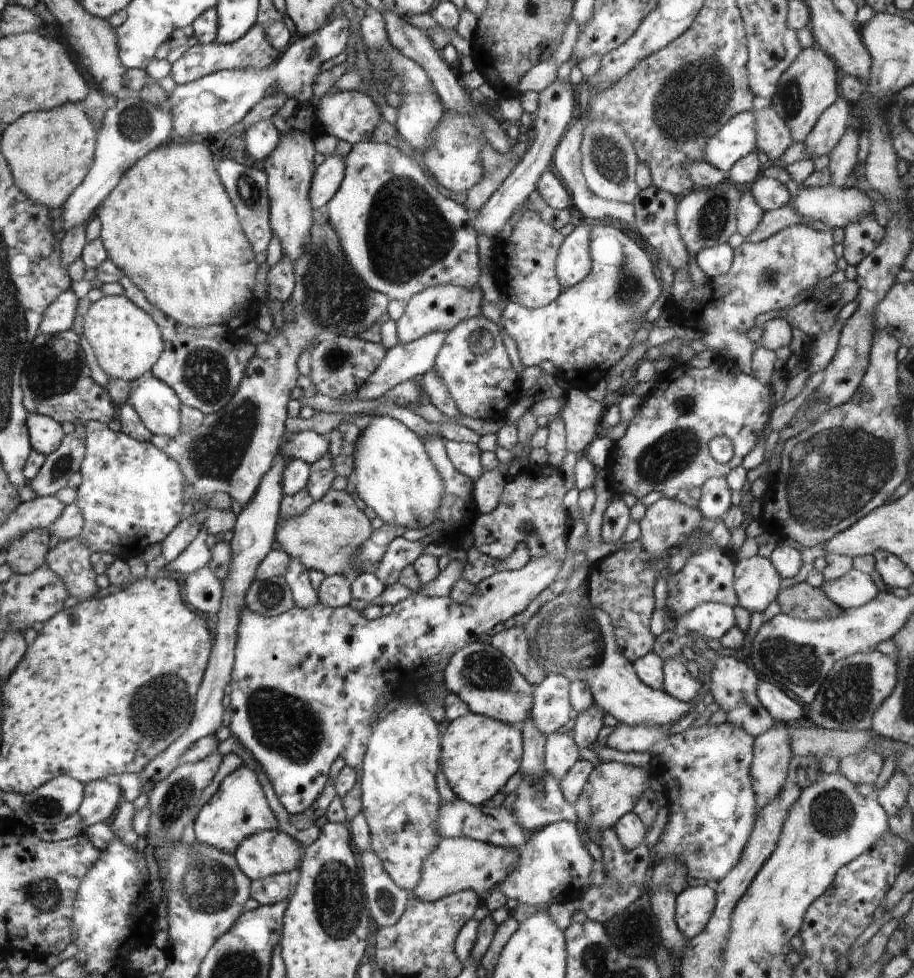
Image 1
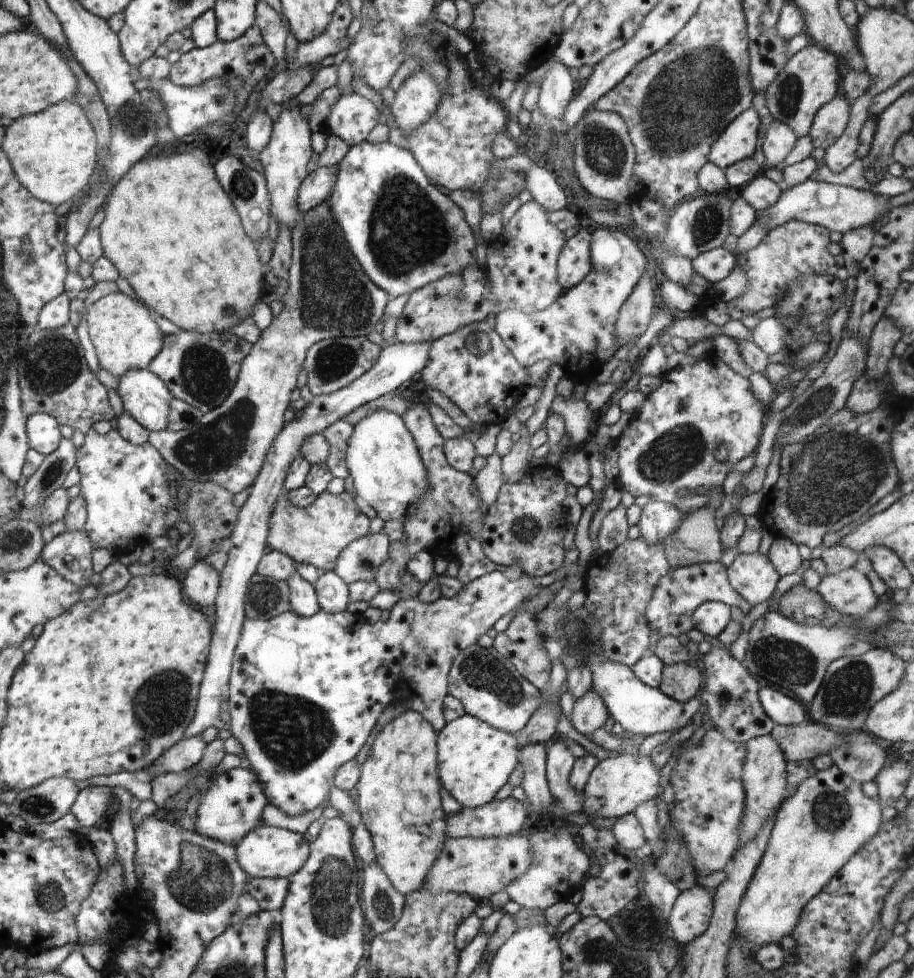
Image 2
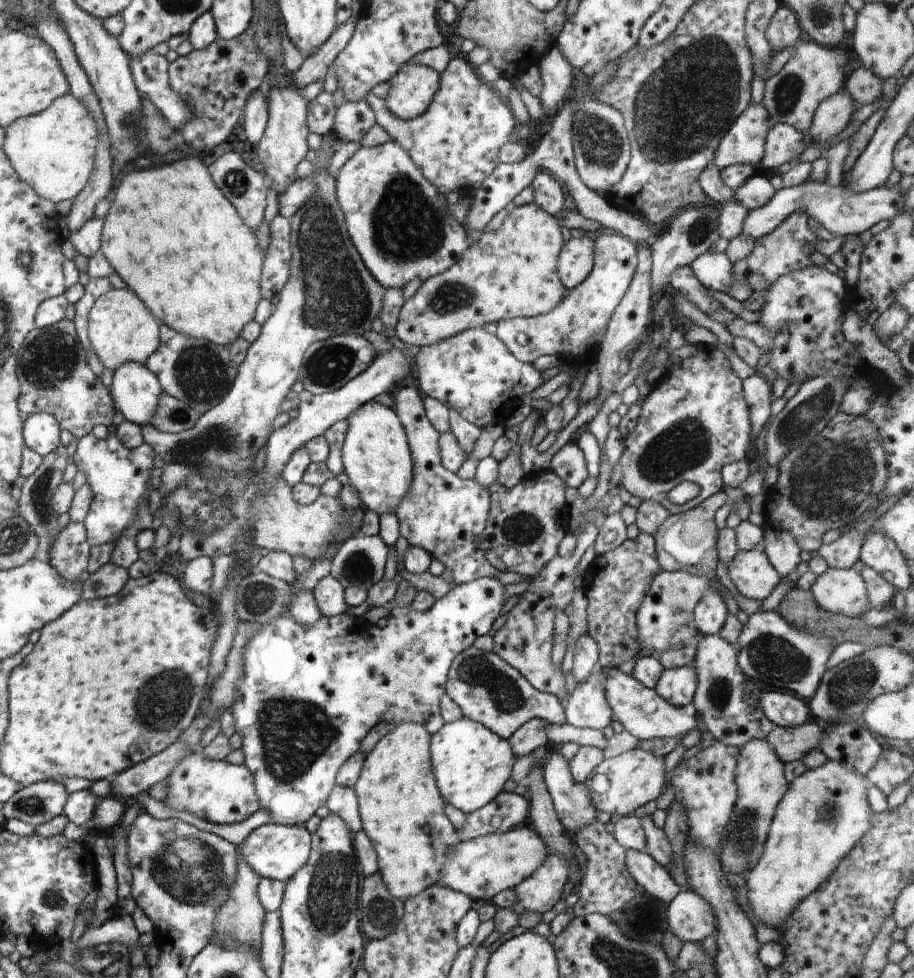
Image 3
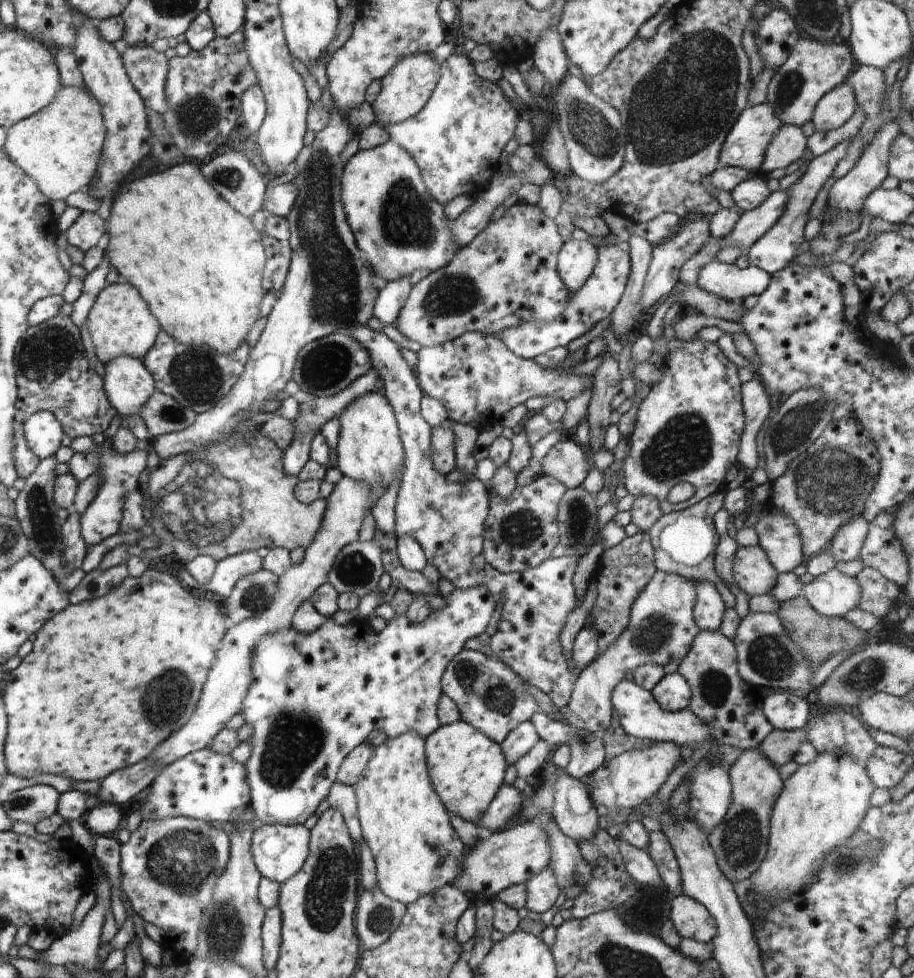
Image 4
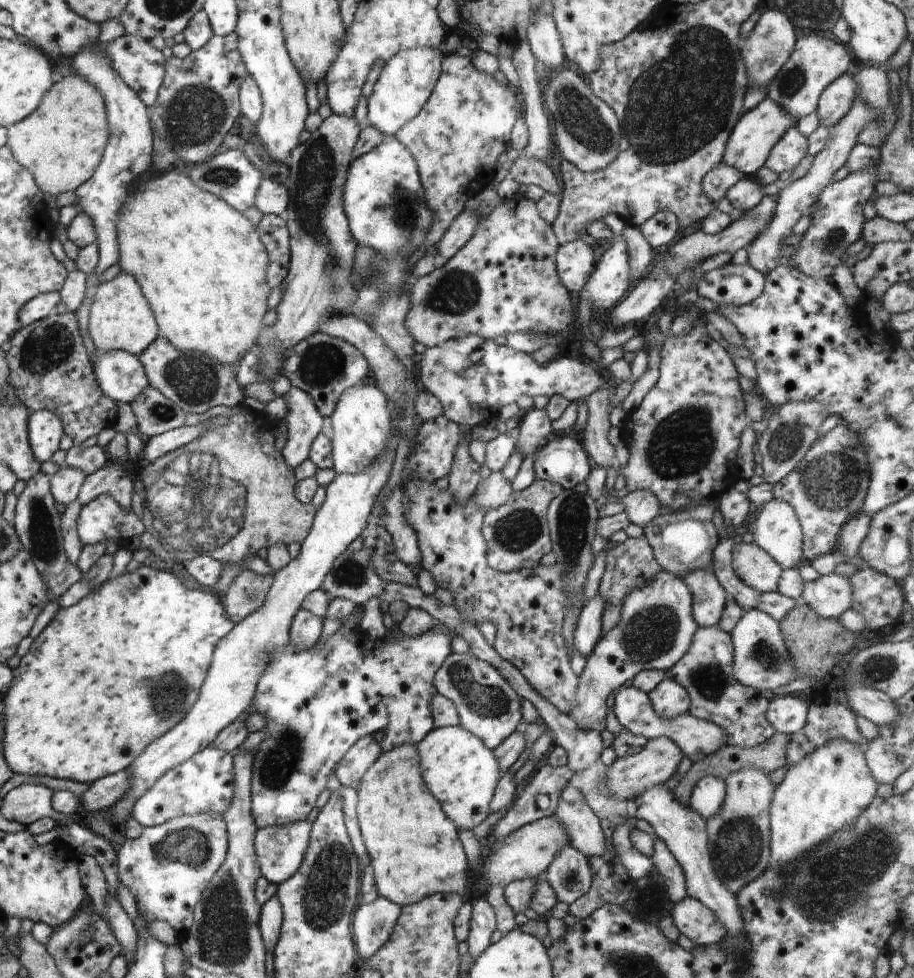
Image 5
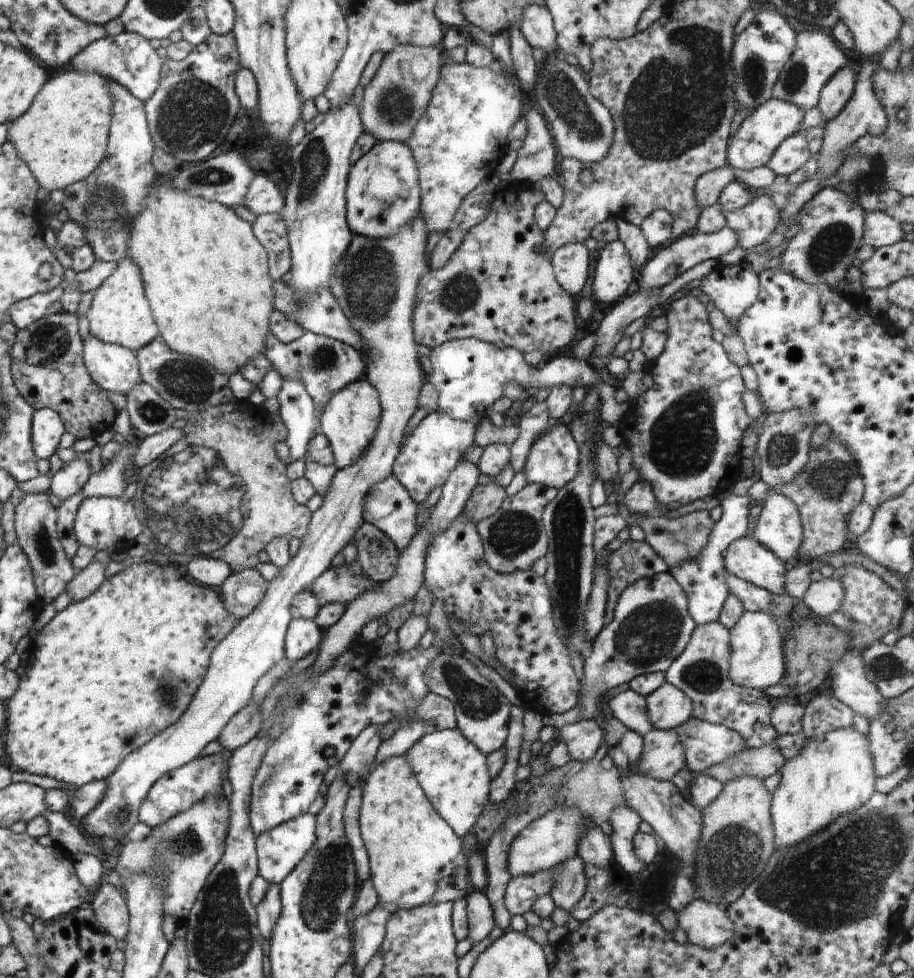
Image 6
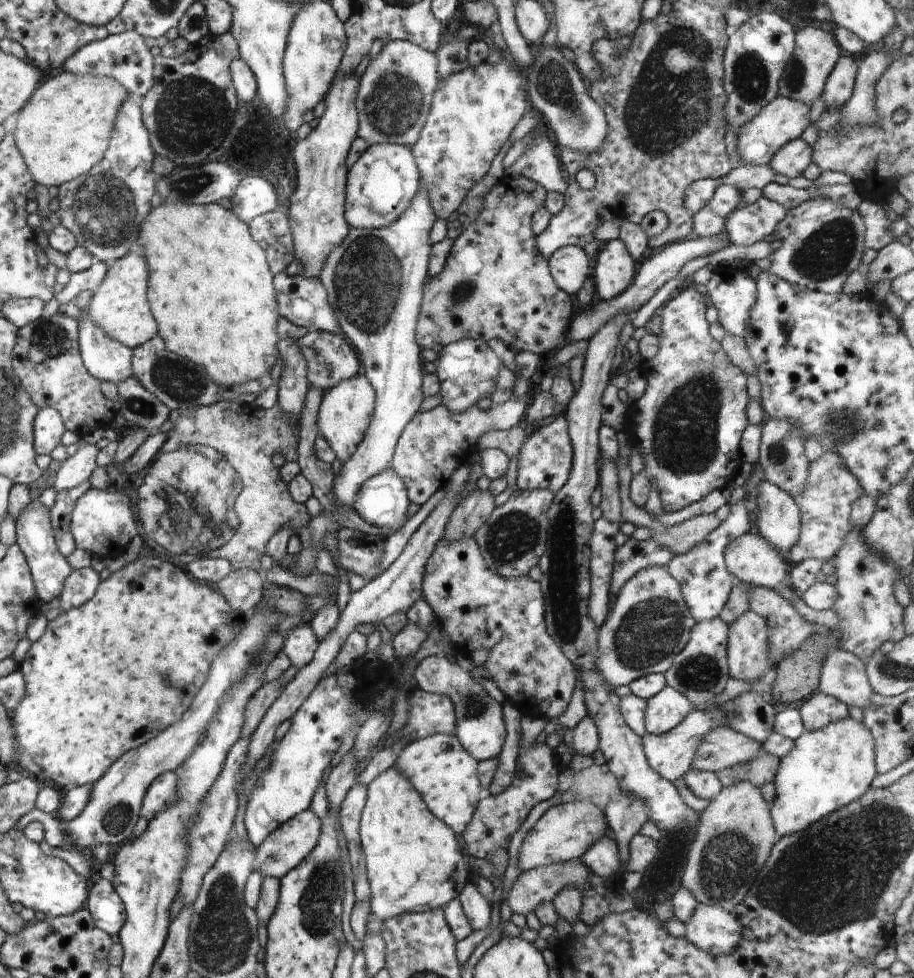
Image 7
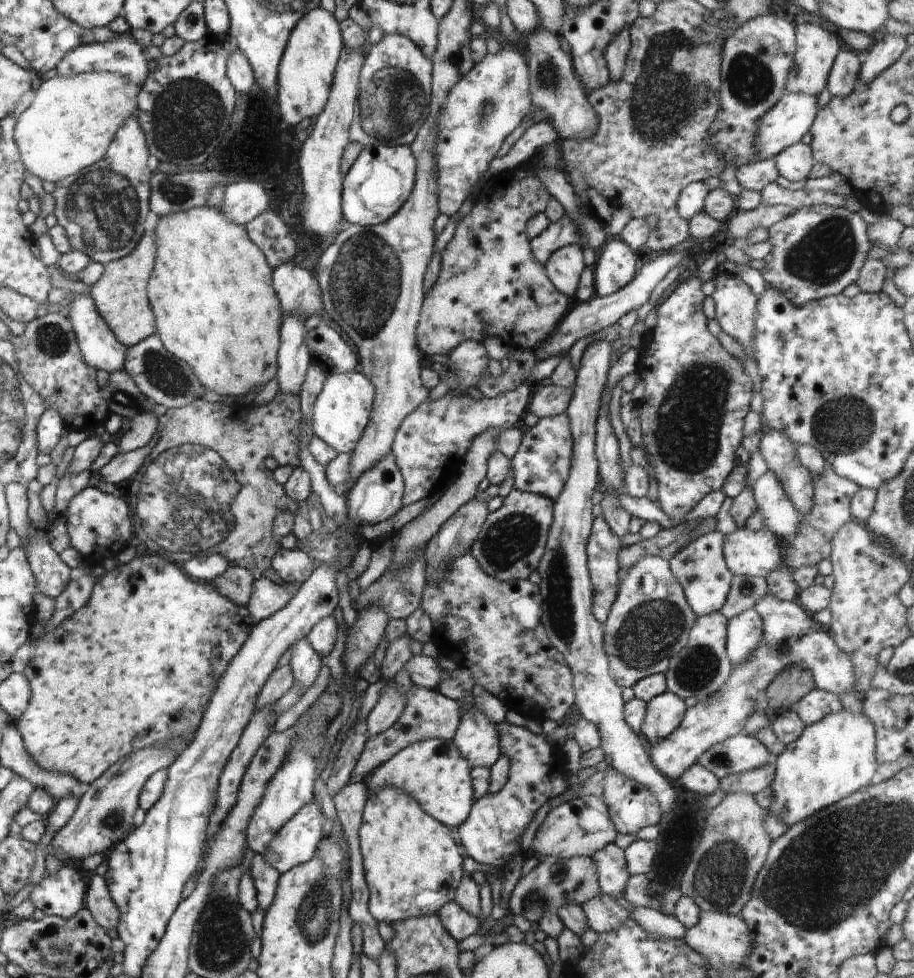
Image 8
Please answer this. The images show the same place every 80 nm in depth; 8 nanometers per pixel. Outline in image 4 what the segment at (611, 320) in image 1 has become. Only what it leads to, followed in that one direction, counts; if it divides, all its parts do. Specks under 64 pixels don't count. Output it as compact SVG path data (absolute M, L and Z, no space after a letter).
M618 241L616 244L603 244L597 248L597 264L590 274L590 278L582 284L582 288L578 288L578 291L574 292L572 298L568 300L564 312L554 322L548 322L548 324L522 322L516 327L504 328L498 332L502 337L500 340L503 344L518 358L534 360L538 355L557 347L567 348L570 342L584 336L600 321L611 316L625 292L632 264L628 242Z

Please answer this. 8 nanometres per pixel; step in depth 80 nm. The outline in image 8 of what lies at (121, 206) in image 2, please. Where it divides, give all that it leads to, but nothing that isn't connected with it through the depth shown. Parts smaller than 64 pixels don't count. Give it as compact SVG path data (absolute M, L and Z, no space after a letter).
M196 207L187 211L180 211L165 217L160 217L160 223L154 230L157 236L157 256L156 267L148 284L149 300L152 302L153 312L156 314L157 330L154 334L161 337L165 348L175 357L182 359L185 365L196 373L198 380L208 388L216 390L218 394L224 396L244 396L250 394L252 388L264 388L277 374L278 361L277 354L281 343L280 329L283 313L279 298L273 287L271 279L272 268L267 263L265 254L258 248L248 236L243 226L230 222L223 212L214 207Z

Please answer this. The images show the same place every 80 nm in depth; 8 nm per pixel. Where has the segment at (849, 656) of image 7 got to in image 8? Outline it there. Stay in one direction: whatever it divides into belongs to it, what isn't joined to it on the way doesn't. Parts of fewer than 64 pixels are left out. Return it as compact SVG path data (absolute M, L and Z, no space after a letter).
M767 593L762 600L757 602L754 608L762 617L763 633L761 641L758 642L753 653L741 663L731 665L731 673L720 690L710 695L709 699L705 697L702 701L698 700L694 706L687 708L678 728L675 728L674 732L671 732L663 741L659 741L657 745L652 745L652 754L649 754L651 761L658 772L662 773L666 778L676 781L712 745L723 743L730 737L742 734L746 719L753 714L754 708L759 703L766 706L765 692L767 686L783 670L788 669L790 672L792 667L801 667L810 672L816 689L833 692L836 696L839 696L842 692L855 691L857 677L854 674L850 657L841 648L838 648L828 628L814 620L812 615L804 610L798 602L783 601Z

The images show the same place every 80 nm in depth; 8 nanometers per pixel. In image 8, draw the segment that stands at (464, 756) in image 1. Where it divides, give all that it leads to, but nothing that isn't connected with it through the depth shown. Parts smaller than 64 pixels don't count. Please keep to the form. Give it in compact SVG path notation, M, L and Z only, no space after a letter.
M428 739L409 744L397 752L371 771L364 784L369 796L385 787L400 789L411 796L426 814L451 829L460 827L468 818L474 802L470 769L469 762L460 754L453 740Z

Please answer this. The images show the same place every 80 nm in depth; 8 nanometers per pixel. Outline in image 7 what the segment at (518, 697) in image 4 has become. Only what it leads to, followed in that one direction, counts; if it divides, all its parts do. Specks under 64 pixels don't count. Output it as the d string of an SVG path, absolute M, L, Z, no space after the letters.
M431 655L422 659L414 671L415 686L431 693L449 696L455 706L457 737L460 744L478 762L496 759L502 750L506 729L502 704L494 700L481 685L470 678L468 671L456 664L454 658Z

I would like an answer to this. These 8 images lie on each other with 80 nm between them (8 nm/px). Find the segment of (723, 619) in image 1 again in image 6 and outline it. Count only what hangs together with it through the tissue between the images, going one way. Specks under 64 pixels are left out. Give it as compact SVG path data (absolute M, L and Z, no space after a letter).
M730 492L730 496L722 500L720 505L723 508L723 514L720 520L714 523L710 536L692 554L691 559L683 560L679 565L669 568L671 575L684 589L688 612L697 625L719 620L723 604L731 593L726 584L727 570L723 556L731 542L745 536L748 530L748 514L753 503L748 495L739 497Z

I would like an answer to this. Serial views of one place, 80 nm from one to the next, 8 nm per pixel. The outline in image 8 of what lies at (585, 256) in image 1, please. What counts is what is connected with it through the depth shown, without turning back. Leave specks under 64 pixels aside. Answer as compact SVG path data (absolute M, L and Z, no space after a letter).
M579 244L566 245L549 256L545 268L550 282L564 295L572 296L578 288L580 274L586 267Z

